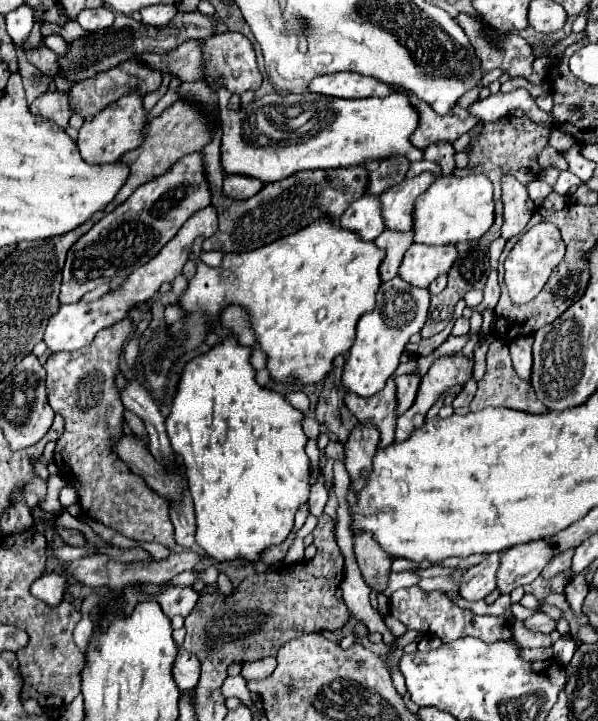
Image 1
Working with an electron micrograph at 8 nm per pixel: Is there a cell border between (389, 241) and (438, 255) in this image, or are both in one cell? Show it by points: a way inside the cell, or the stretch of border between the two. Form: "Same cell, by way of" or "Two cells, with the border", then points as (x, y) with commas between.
Two cells, with the border (398, 275), (398, 270), (402, 265), (403, 257), (406, 255), (408, 248), (410, 248), (410, 246), (413, 243), (415, 243)

